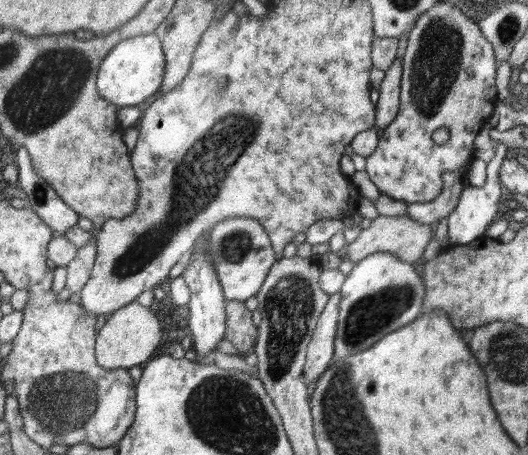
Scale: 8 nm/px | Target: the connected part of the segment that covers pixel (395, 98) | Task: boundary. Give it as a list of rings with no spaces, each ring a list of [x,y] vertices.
[[[396,59],[391,65],[390,70],[386,71],[386,77],[379,90],[378,103],[375,105],[375,126],[386,128],[398,114],[400,110],[400,76],[402,75],[402,59]]]

